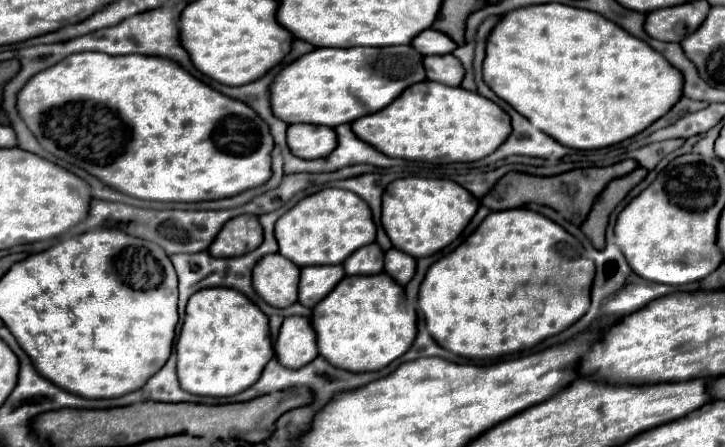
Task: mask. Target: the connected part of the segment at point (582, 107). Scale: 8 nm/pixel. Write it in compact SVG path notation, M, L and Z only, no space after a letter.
M561 3L527 5L527 7L519 7L515 11L505 13L487 37L485 61L483 61L483 81L489 85L489 89L499 99L507 101L517 113L527 117L533 127L539 127L539 131L551 135L553 139L557 139L559 143L563 143L565 147L571 147L571 149L601 149L601 147L619 143L623 139L629 139L629 137L641 133L643 129L647 129L659 117L663 117L681 99L681 93L683 93L683 79L681 79L679 71L675 71L675 67L667 65L667 61L661 59L661 55L655 49L641 43L641 39L627 35L627 31L623 31L621 27L615 27L615 23L611 23L609 19L603 19L599 13L591 13L587 9L577 9L577 7L569 7L569 5L561 5Z

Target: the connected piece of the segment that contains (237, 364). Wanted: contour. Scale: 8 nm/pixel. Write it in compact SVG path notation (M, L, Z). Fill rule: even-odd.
M225 287L197 291L187 303L177 357L177 375L185 391L213 393L207 397L237 395L261 377L261 371L273 357L269 317L239 291L227 291Z

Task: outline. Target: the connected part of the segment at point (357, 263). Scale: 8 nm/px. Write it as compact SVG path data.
M371 243L349 255L343 267L347 275L375 275L383 271L383 257L383 249L377 243Z

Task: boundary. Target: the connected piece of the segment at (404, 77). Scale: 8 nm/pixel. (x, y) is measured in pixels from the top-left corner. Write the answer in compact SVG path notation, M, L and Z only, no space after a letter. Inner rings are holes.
M409 45L399 47L349 47L349 49L313 49L303 57L295 59L293 63L285 65L271 83L271 109L273 115L283 119L285 123L311 123L311 125L325 125L337 127L341 123L351 123L359 117L371 115L387 107L393 99L397 99L409 85L419 83L425 79L423 71L423 55L417 53Z

